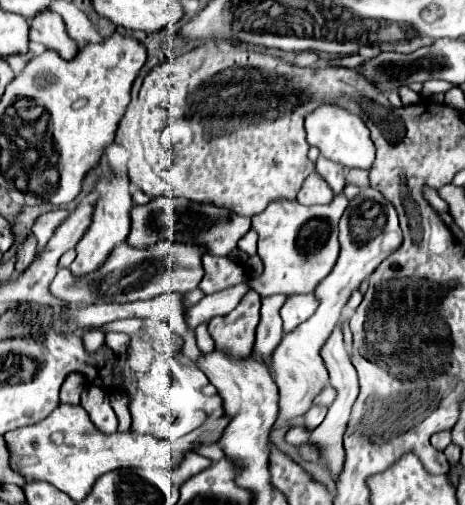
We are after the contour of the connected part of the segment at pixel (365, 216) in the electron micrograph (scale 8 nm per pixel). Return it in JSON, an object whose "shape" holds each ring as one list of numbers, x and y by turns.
{"shape":[[371,187,361,189,359,195,345,209,345,215,339,223,339,259,333,271,317,285,317,291,313,293,319,301,317,311,305,323,287,333,271,357,273,379,279,385,279,415,275,425,285,425,293,419,301,419,313,405,313,399,327,385,329,373,325,363,321,363,321,347,325,345,325,339,339,323,341,311,351,293,361,287,361,283,379,267,381,261,385,261,395,249,399,249,401,241,401,227,395,207,379,191]]}

